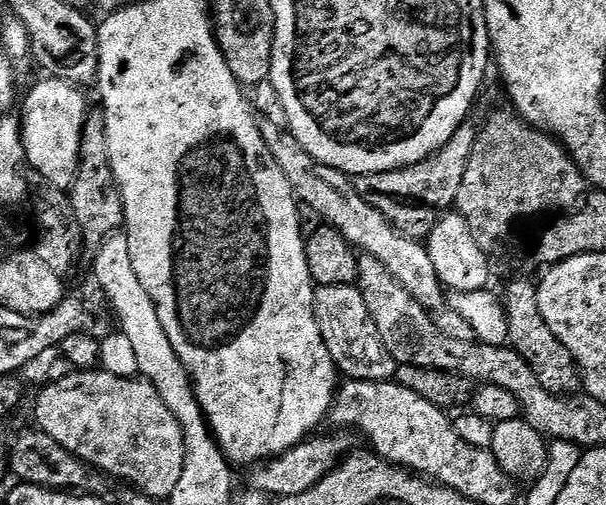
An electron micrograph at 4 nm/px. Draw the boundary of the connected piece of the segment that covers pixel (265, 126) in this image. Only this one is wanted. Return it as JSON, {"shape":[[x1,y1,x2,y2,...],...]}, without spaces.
{"shape":[[261,119,259,123,261,135,271,153,277,159,279,169,283,169,283,177,293,187,293,193,300,202,311,205,315,213,321,215,326,224,332,225,341,232,341,236,354,249,360,249,371,259,378,259,386,267,388,273,419,303,428,309,440,308,446,302,447,291,442,286,439,274,435,273,431,253,424,242,407,237,402,231,397,231,379,209,369,204,364,194,356,195,345,187,336,187,329,178,335,175,332,167,319,166,314,159,299,145,299,141,283,127,271,125,271,121]]}

